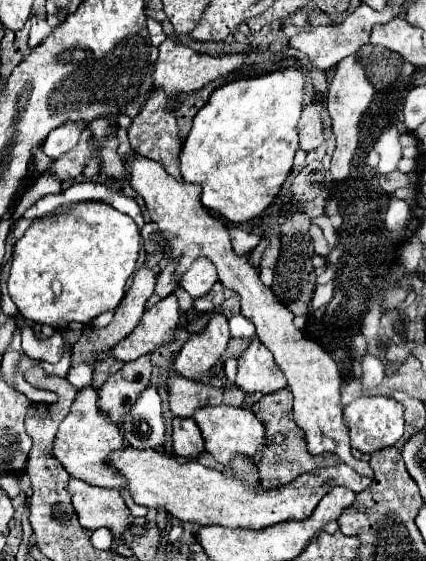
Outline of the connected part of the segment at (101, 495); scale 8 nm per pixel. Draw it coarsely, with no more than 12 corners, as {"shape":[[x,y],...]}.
{"shape":[[70,479],[84,529],[122,539],[134,525],[120,491]]}

